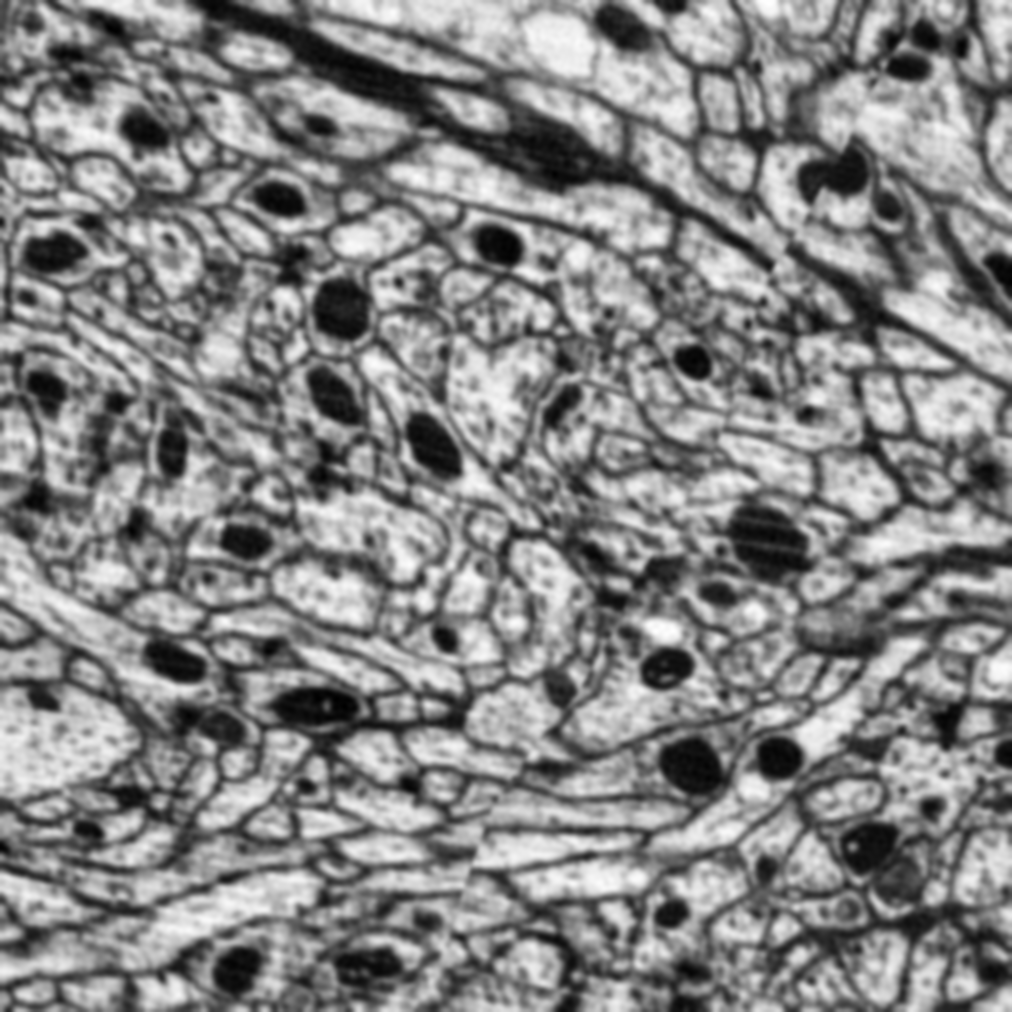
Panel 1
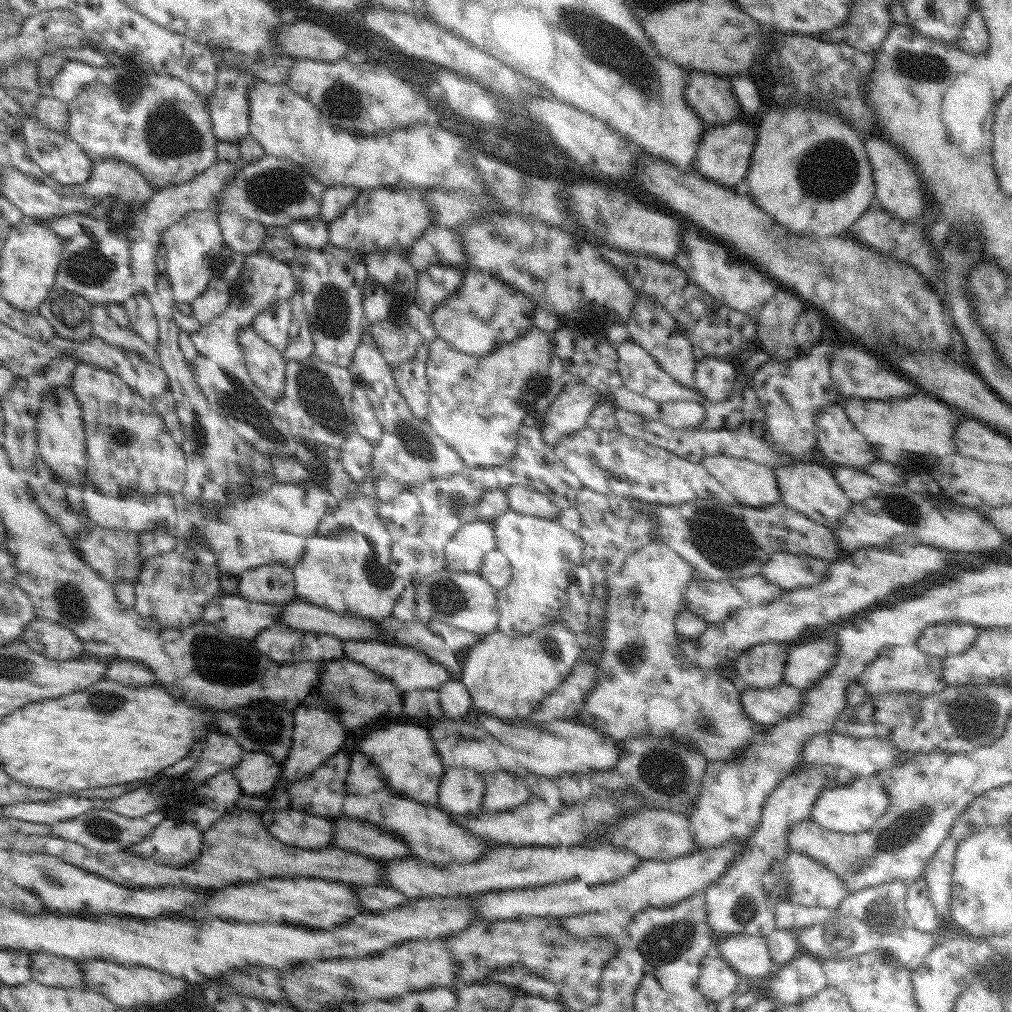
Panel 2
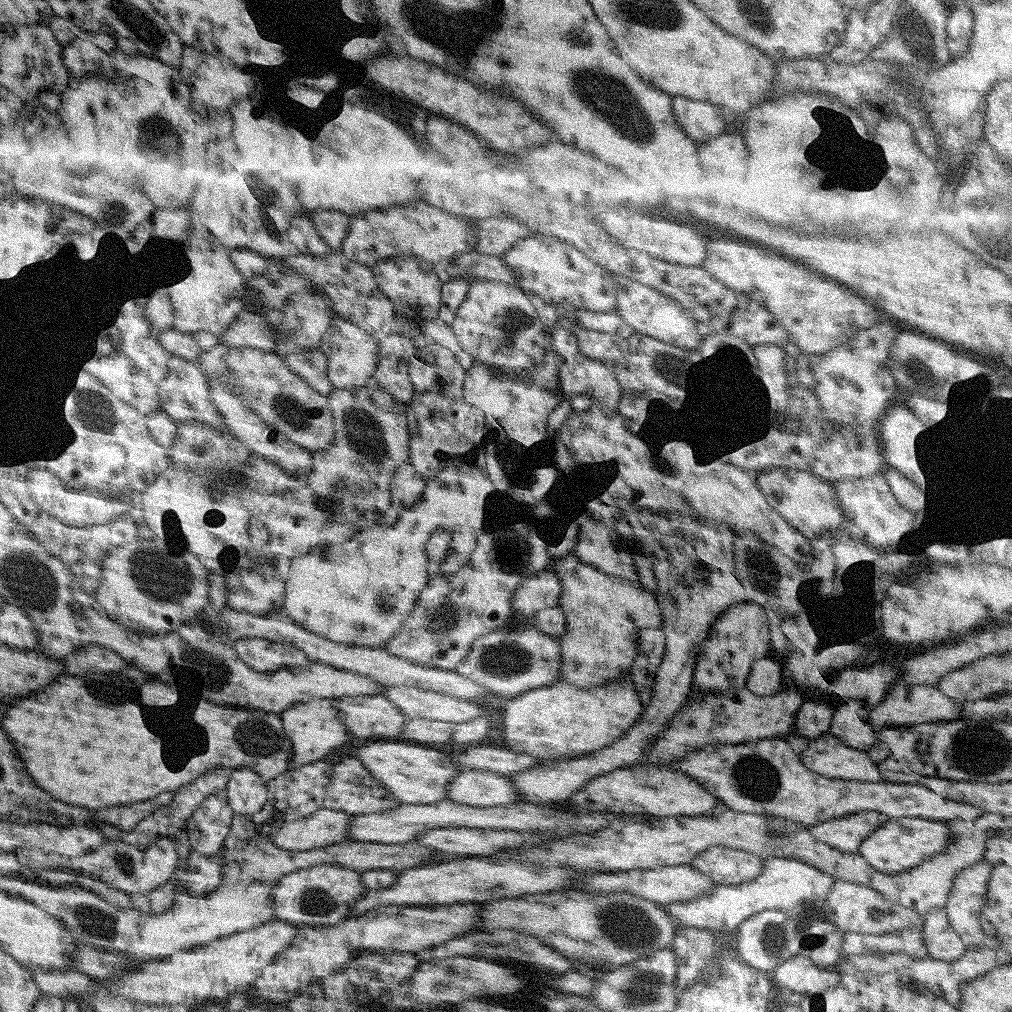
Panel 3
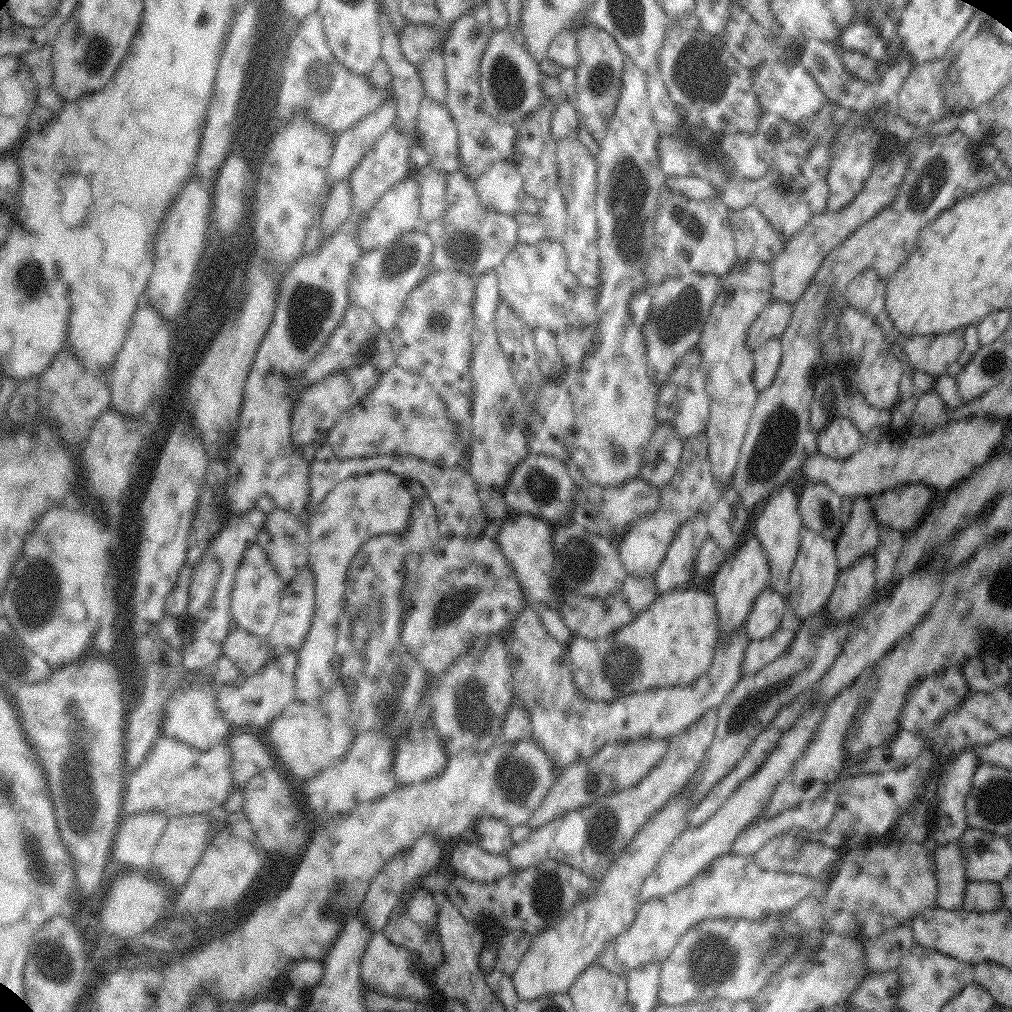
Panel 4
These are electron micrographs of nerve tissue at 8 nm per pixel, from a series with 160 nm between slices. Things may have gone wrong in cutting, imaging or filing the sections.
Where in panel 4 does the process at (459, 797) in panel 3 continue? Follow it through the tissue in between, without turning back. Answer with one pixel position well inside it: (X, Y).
(769, 608)

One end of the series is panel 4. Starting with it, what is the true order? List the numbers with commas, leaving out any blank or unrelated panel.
4, 1, 2, 3

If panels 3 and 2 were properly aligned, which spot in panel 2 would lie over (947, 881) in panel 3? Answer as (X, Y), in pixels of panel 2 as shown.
(922, 851)

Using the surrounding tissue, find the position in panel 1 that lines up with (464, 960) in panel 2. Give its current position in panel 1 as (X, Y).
(470, 905)

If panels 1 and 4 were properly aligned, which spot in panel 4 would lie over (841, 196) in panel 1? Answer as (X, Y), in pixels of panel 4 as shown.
(46, 629)

